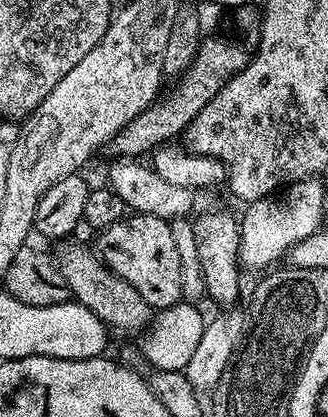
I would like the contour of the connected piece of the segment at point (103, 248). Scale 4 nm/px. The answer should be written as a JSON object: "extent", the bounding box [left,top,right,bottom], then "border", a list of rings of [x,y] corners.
{"extent":[97,213,183,311],"border":[[[128,213],[120,222],[98,231],[97,253],[114,274],[121,276],[133,288],[141,300],[145,300],[156,311],[167,310],[183,298],[181,259],[173,242],[173,232],[168,219],[152,214]]]}

